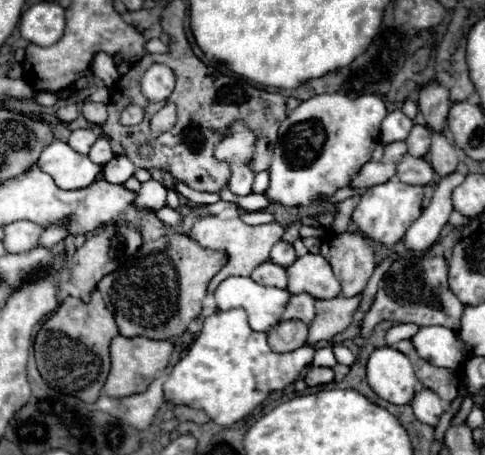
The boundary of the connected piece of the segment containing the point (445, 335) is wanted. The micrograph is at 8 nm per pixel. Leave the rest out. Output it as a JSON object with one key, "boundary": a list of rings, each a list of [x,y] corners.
{"boundary":[[[425,326],[411,340],[417,354],[433,366],[457,370],[467,360],[467,352],[459,334],[445,326]]]}

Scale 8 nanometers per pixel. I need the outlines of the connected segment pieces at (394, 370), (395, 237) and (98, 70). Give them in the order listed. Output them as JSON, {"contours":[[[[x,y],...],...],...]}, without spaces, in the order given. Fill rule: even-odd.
{"contours":[[[[391,346],[371,352],[367,360],[367,382],[379,398],[391,404],[409,404],[419,388],[409,358]]],[[[391,178],[383,184],[369,188],[361,196],[361,200],[353,212],[353,224],[355,224],[357,232],[363,234],[365,238],[369,238],[377,244],[393,246],[403,238],[407,228],[421,216],[421,210],[423,210],[421,200],[423,200],[423,186],[411,186],[411,184],[403,184],[397,178]]],[[[97,54],[95,56],[95,76],[101,76],[105,80],[105,85],[110,89],[119,80],[120,76],[117,71],[115,62],[107,54]]]]}

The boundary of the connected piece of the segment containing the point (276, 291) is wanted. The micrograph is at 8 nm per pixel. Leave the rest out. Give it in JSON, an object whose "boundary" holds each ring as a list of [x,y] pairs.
{"boundary":[[[231,276],[223,280],[215,290],[219,310],[243,308],[247,312],[249,326],[257,332],[269,332],[281,322],[281,314],[291,294],[281,288],[261,286],[251,278]]]}

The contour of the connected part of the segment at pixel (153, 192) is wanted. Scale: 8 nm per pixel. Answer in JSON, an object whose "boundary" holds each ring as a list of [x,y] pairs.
{"boundary":[[[149,180],[141,184],[141,190],[137,192],[137,206],[149,208],[149,210],[161,210],[167,206],[167,186],[157,180]]]}

